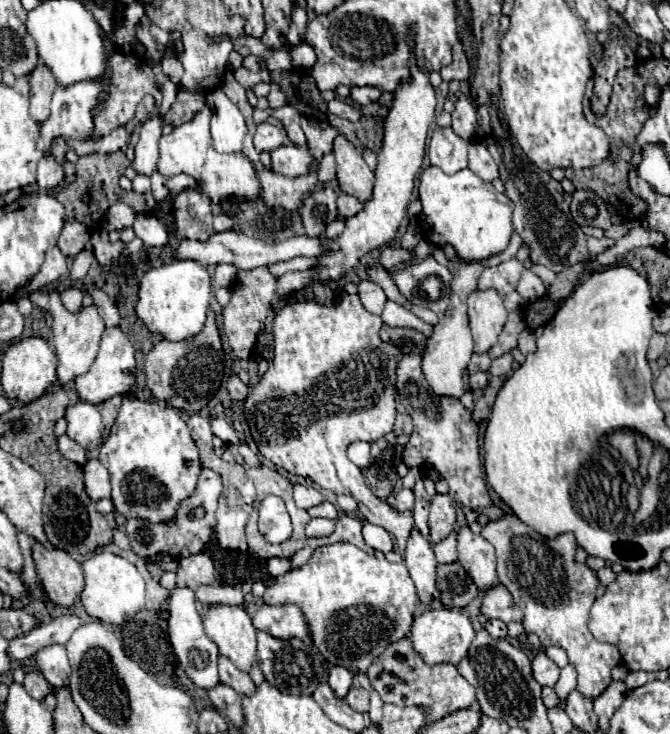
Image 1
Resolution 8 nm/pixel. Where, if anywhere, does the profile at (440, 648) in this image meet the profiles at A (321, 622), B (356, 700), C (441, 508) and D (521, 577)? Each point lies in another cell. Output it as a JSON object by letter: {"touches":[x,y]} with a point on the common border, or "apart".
{"A":{"touches":[411,625]},"B":"apart","C":"apart","D":"apart"}

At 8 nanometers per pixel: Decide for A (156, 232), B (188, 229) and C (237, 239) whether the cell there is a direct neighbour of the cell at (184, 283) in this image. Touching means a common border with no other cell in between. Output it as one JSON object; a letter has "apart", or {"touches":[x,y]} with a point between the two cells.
{"A":"apart","B":"apart","C":{"touches":[192,259]}}

